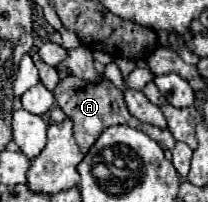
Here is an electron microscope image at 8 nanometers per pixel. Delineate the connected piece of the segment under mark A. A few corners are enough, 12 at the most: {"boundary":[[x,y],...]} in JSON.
{"boundary":[[74,74],[54,90],[86,154],[116,124],[142,130],[110,80]]}

